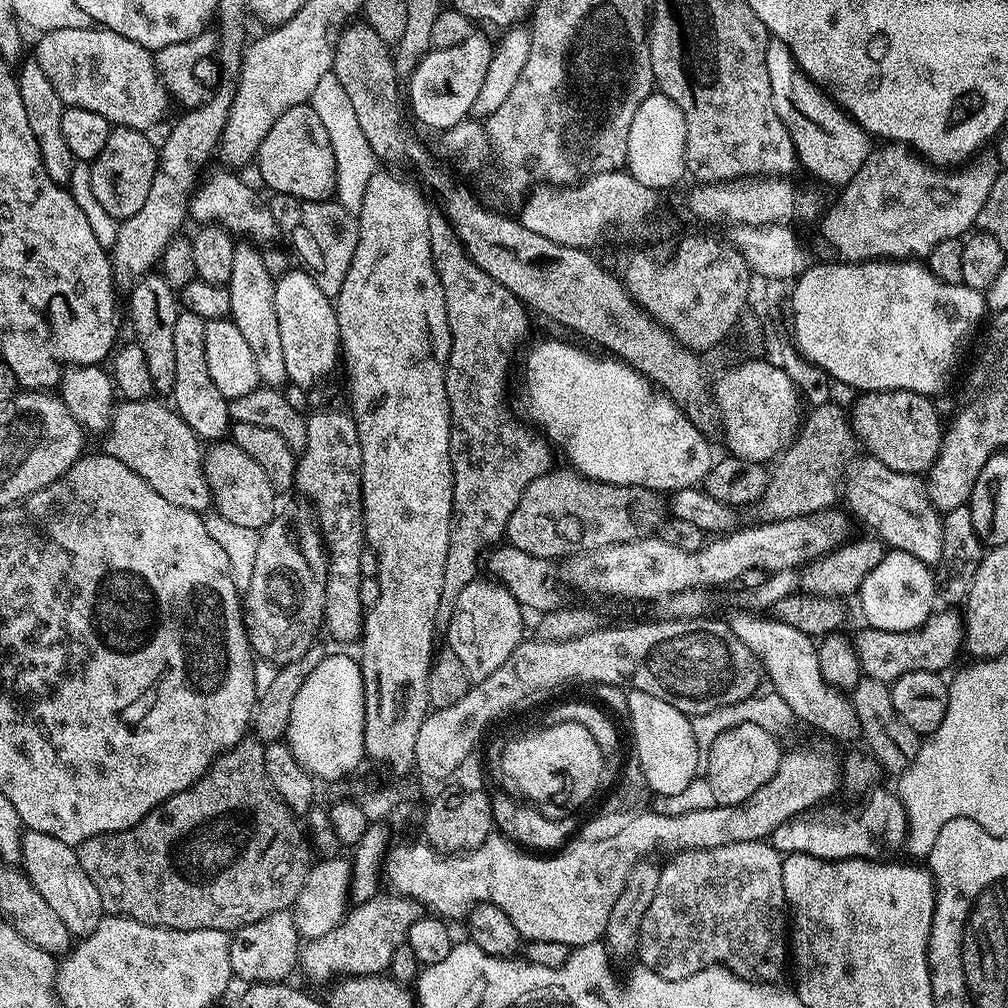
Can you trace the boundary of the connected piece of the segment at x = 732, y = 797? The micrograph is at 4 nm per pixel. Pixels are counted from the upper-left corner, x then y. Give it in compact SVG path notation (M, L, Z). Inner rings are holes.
M760 722L739 724L722 733L708 752L706 779L717 804L737 804L758 790L778 770L782 747Z

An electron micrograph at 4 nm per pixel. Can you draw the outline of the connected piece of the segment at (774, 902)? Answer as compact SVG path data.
M751 840L750 842L734 842L730 846L714 846L713 848L695 848L689 852L678 852L671 857L672 860L667 865L666 863L661 867L660 870L660 881L658 882L658 894L654 894L654 902L650 902L650 910L646 910L646 918L642 918L642 928L640 930L640 947L638 949L638 960L643 967L650 969L654 974L658 974L663 980L685 980L690 978L694 974L698 974L704 968L729 968L734 975L740 977L742 980L751 980L753 982L759 982L761 984L776 984L779 981L779 976L784 972L784 960L789 959L790 956L790 913L788 911L788 899L784 893L784 887L782 886L782 866L784 865L781 853L776 853L771 848L771 843L762 840Z

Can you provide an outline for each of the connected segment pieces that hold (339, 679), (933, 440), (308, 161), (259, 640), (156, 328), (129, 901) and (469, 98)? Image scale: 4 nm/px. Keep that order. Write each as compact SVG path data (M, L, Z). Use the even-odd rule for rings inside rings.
M325 654L322 662L314 666L310 678L302 682L294 698L294 706L290 706L290 722L286 743L298 758L298 762L317 781L333 782L343 781L359 766L364 755L364 683L360 673L359 663L348 656L332 656Z
M910 390L865 392L855 397L856 405L850 408L852 434L867 455L873 456L882 466L898 470L907 476L927 473L940 453L945 431L940 428L933 397Z
M309 103L286 110L286 114L282 114L282 118L278 118L274 126L270 126L270 134L266 134L258 153L258 163L262 170L262 178L265 179L265 189L273 193L281 192L303 200L326 200L335 193L334 150L331 148L325 126Z
M296 498L293 504L288 504L277 511L275 518L265 528L259 529L260 541L258 542L258 554L254 554L254 570L250 574L250 582L242 596L242 615L244 628L248 632L248 645L252 647L253 653L259 659L268 660L275 666L294 662L294 658L302 658L306 650L310 650L317 643L316 635L322 632L324 623L324 607L326 606L326 582L328 581L328 549L324 547L324 536L320 532L320 522L316 515L315 508L309 501L303 498Z
M158 272L148 273L138 281L128 296L126 312L132 315L132 332L135 343L142 346L142 354L146 354L146 362L150 369L152 387L157 393L171 393L174 386L174 322L178 322L178 314L182 310L178 303L177 293L167 284Z
M245 738L238 741L238 743L235 744L230 750L226 750L223 754L221 754L221 756L218 757L218 759L216 759L210 767L208 767L208 771L205 772L204 776L202 778L198 778L198 780L190 785L189 788L182 790L178 794L174 794L168 799L167 802L165 802L164 805L154 809L150 814L146 814L146 818L142 823L135 824L133 828L127 828L124 832L108 832L104 836L95 836L94 838L90 838L86 842L79 844L76 848L76 854L81 860L83 870L86 870L86 874L90 876L90 881L94 882L94 887L98 890L98 895L102 900L102 906L104 907L107 915L134 918L138 922L146 922L150 926L162 926L163 928L173 928L174 930L222 930L223 932L231 933L233 930L241 928L244 924L258 922L258 918L266 918L266 914L274 914L275 912L282 912L291 909L292 905L295 904L298 894L302 890L302 882L306 882L306 874L314 863L314 852L310 847L309 837L306 835L302 824L302 829L300 829L300 824L296 820L299 820L297 813L292 812L286 805L284 805L284 803L282 803L278 793L272 789L270 778L266 778L266 768L264 766L264 745L255 738Z
M473 34L458 46L437 48L421 58L412 75L406 80L406 104L428 128L443 130L454 128L469 119L474 98L482 86L486 66L490 66L493 41Z

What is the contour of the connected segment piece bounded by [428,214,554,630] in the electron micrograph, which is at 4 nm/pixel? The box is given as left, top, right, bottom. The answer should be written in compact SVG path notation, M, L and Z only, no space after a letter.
M433 215L431 219L429 219L428 225L430 226L432 265L436 268L436 273L440 279L440 285L444 291L444 297L446 298L446 314L448 315L448 325L450 326L450 334L452 335L452 355L448 358L448 366L444 373L444 381L446 382L446 394L448 395L448 409L452 415L450 458L452 459L452 473L454 474L454 498L452 499L454 523L452 525L450 546L446 554L446 571L442 573L442 602L438 606L438 618L436 619L437 629L444 630L447 629L450 618L452 617L452 608L456 605L458 594L462 594L462 590L471 580L477 579L478 572L476 572L476 570L479 566L481 569L482 557L485 555L486 550L499 545L501 541L505 539L508 523L510 522L510 514L514 514L514 510L518 506L518 498L522 498L526 486L530 482L534 482L534 478L546 474L553 467L552 455L554 455L554 452L543 435L537 434L531 427L528 427L529 429L523 428L518 421L511 420L511 418L508 417L508 408L504 405L504 387L508 384L508 367L512 364L512 355L515 354L516 347L520 344L520 339L528 332L528 316L530 317L529 309L521 304L518 297L514 294L510 294L510 290L506 290L506 286L494 282L494 278L490 278L490 274L483 272L467 255L465 255L463 245L460 243L458 237L452 233L452 227L448 224L448 221L444 219L443 215Z

